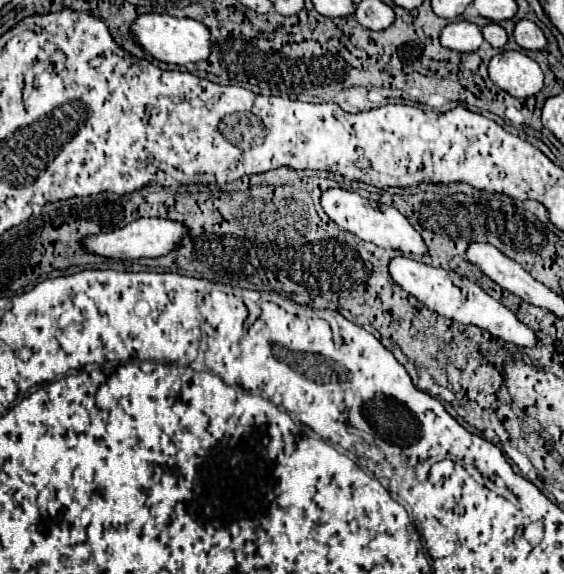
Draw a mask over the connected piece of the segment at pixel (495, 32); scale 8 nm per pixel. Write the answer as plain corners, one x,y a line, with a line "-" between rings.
487,24
483,30
483,38
493,46
493,48
503,48
507,44
507,32
499,24

